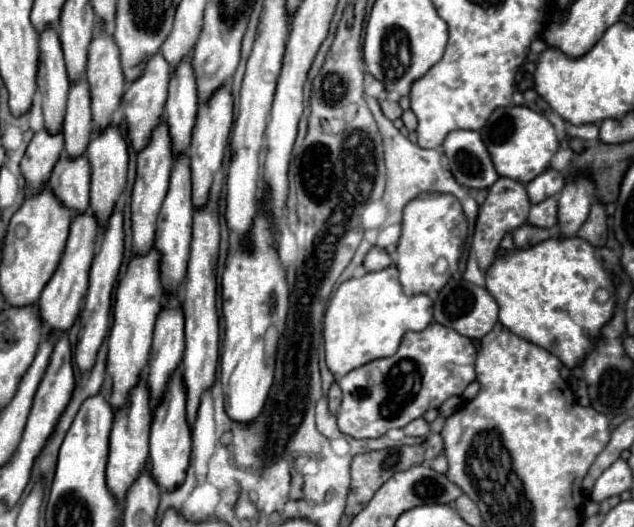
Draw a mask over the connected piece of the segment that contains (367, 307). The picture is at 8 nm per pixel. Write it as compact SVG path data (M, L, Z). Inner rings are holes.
M394 265L382 271L366 273L360 279L344 281L328 301L324 315L324 347L328 369L336 379L340 379L356 367L394 355L406 331L424 331L432 323L432 305L434 301L426 293L406 295L402 291L398 269Z

